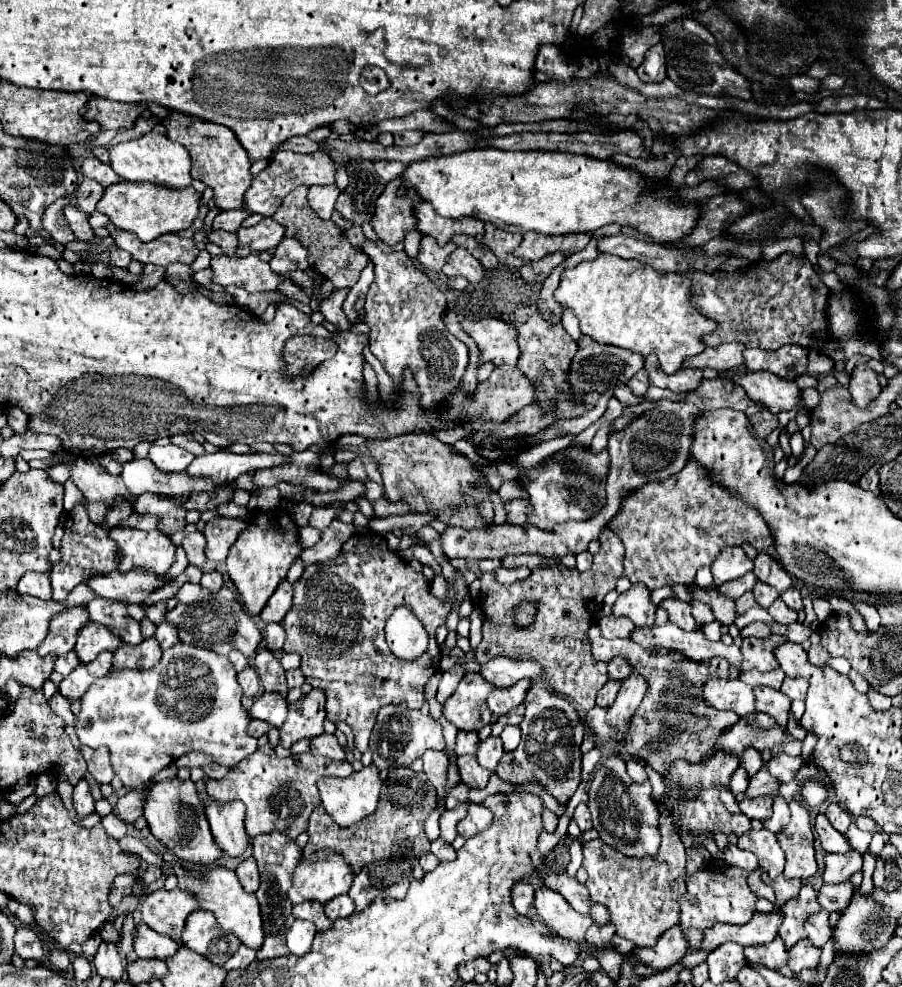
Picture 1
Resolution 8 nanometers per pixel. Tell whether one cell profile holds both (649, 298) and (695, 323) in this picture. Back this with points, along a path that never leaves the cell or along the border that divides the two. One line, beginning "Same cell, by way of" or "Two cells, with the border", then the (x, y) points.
Same cell, by way of (651, 314), (668, 320)

